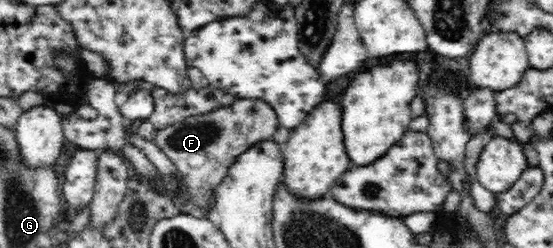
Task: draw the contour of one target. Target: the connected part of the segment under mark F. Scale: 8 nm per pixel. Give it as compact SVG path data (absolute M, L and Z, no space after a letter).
M237 99L231 106L193 115L180 123L157 130L154 142L161 147L187 184L191 198L199 205L200 216L209 216L210 191L214 191L230 169L230 165L247 148L262 140L270 140L279 128L277 112L262 99Z

